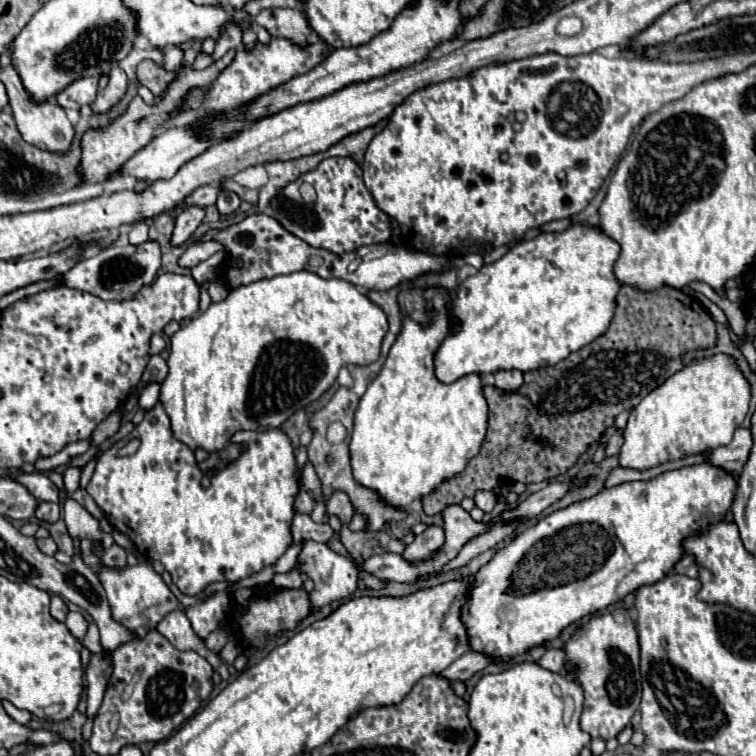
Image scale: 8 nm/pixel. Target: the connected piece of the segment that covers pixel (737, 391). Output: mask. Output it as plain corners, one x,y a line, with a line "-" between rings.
717,353
685,363
681,371
653,389
629,415
621,467
649,469
669,459
695,455
703,449
729,445
733,431
743,423
751,399
751,385
731,355

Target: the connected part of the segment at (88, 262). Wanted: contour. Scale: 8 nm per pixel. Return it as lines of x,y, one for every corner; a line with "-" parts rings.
143,241
141,245
109,245
101,249
99,253
83,259
61,275
61,283
55,287
71,287
81,289
91,295
97,295
103,301
127,301
133,299
141,287
151,285
157,279
157,273
161,269
161,247
157,241

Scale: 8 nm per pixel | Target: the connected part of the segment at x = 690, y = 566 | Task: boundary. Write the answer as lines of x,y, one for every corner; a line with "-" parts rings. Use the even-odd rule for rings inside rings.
685,553
685,555
675,563
673,573
681,573
681,575
687,575
687,577
697,577
697,565
695,565
693,555

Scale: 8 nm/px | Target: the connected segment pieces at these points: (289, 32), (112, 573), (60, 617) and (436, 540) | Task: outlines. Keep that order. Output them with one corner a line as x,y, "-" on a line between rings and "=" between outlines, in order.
263,9
255,17
255,23
265,27
273,37
293,39
301,47
307,45
307,35
311,33
301,9
=
145,563
127,565
123,569
113,569
113,567
101,565
97,577
107,593
109,605
113,609
113,619
117,619
119,623
125,623
125,627
129,627
129,631
133,631
139,637
145,637
149,631
153,631
167,613
171,613
175,609
185,611
181,601
171,593
167,583
163,581
163,577
=
51,595
51,615
57,621
65,621
65,617
67,617
67,605
59,595
=
429,525
421,535
413,539
411,545
407,545
403,557
405,559
427,559
429,555
433,555
433,551
437,551
437,547
441,547
443,541
445,541
443,527

